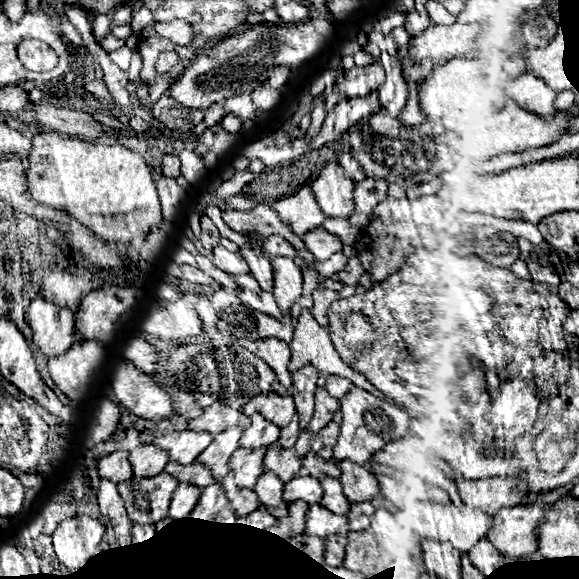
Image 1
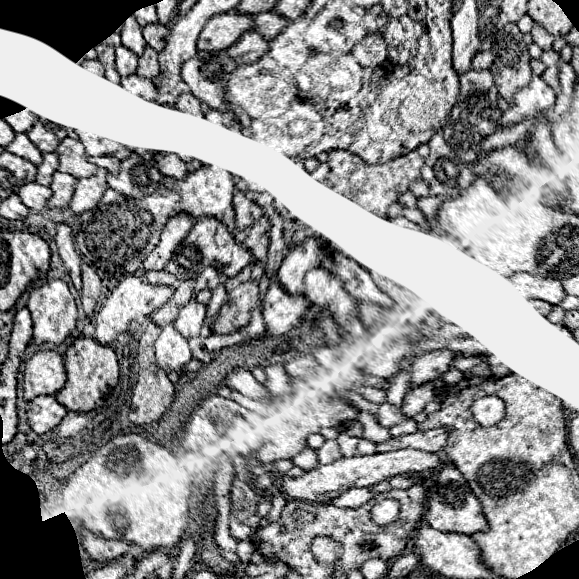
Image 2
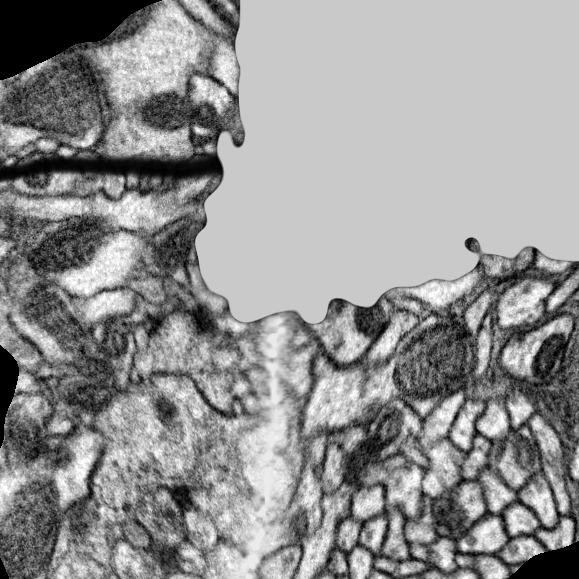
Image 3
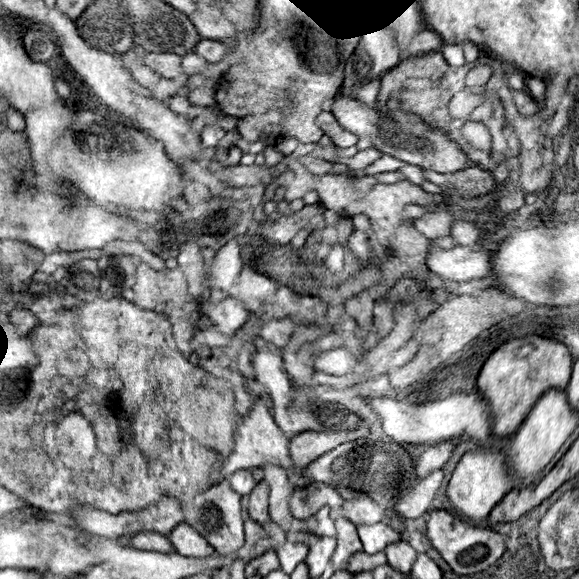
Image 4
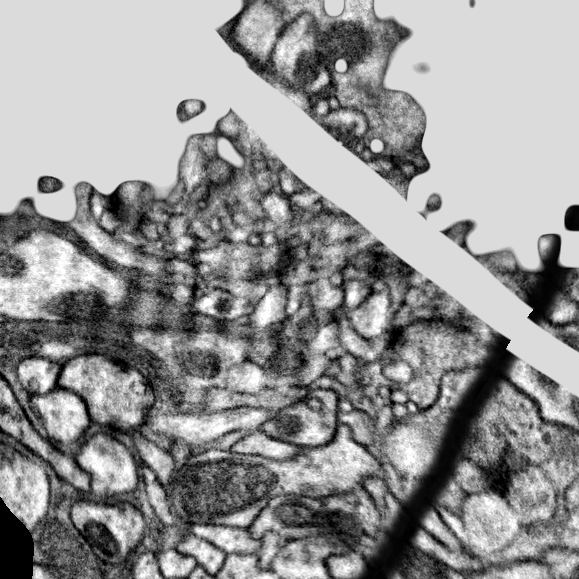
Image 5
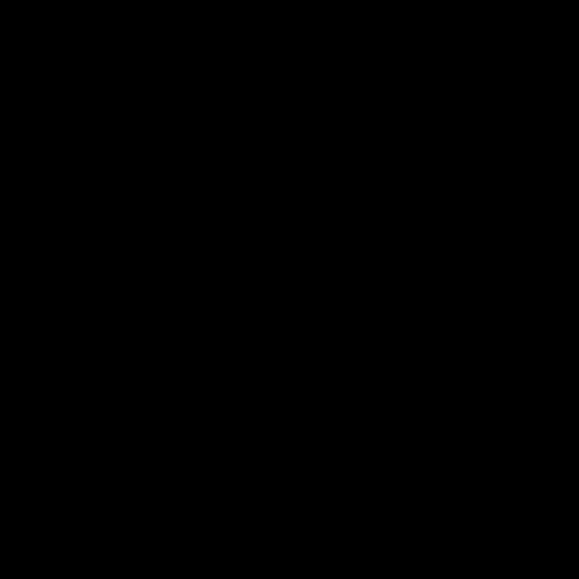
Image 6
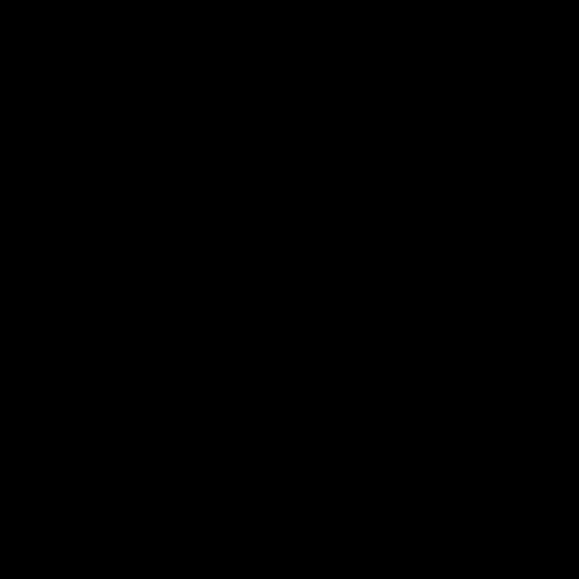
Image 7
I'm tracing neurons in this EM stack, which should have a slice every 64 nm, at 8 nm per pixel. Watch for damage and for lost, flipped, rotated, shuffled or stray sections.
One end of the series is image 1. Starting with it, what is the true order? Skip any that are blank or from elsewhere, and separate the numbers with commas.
1, 4, 2, 3, 5

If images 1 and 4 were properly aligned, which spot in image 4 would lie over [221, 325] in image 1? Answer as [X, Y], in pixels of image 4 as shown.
[364, 425]

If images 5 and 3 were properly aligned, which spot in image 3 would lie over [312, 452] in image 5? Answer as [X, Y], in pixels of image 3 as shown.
[361, 365]

